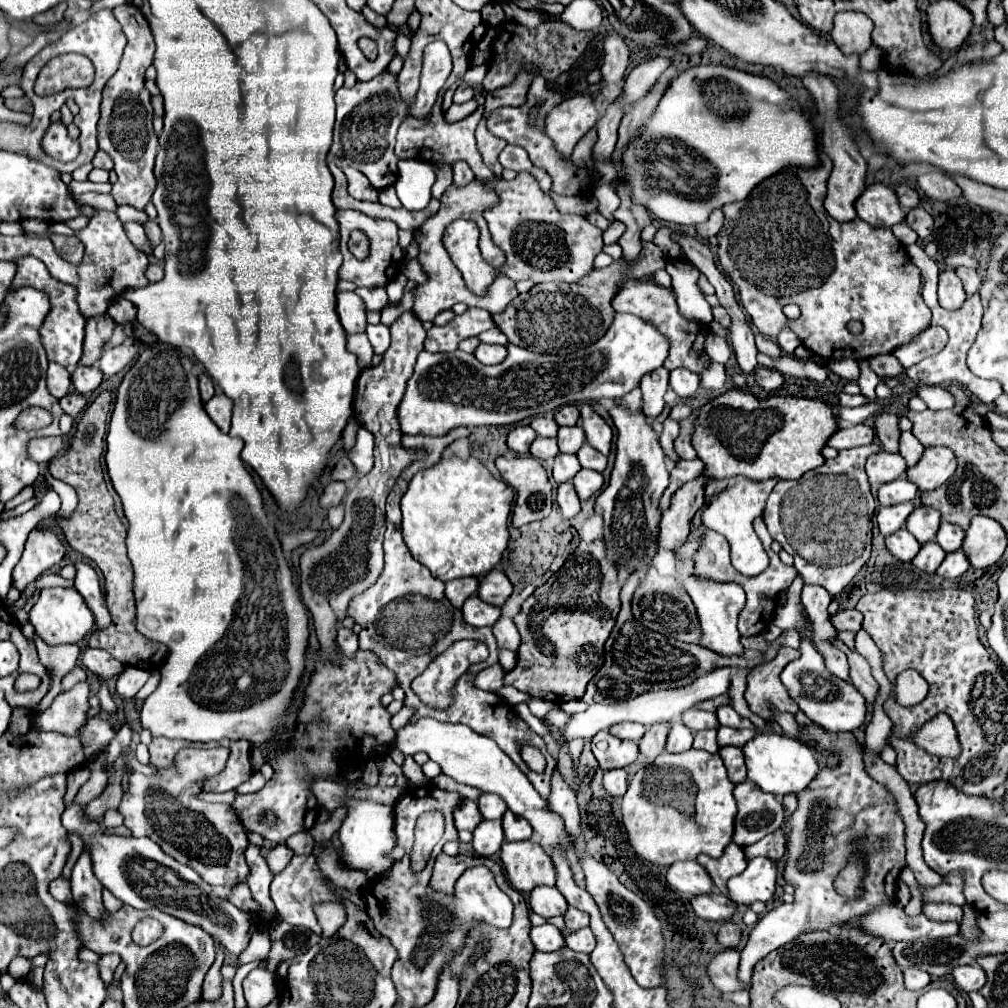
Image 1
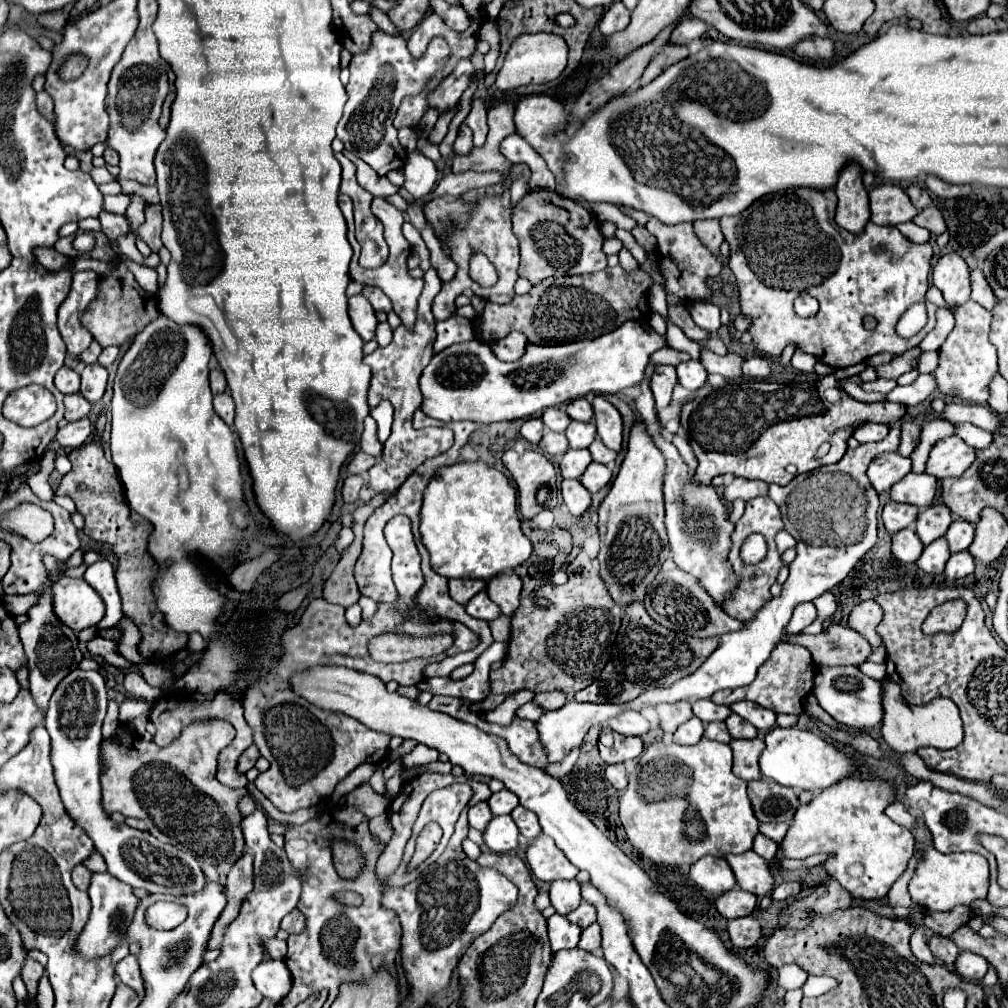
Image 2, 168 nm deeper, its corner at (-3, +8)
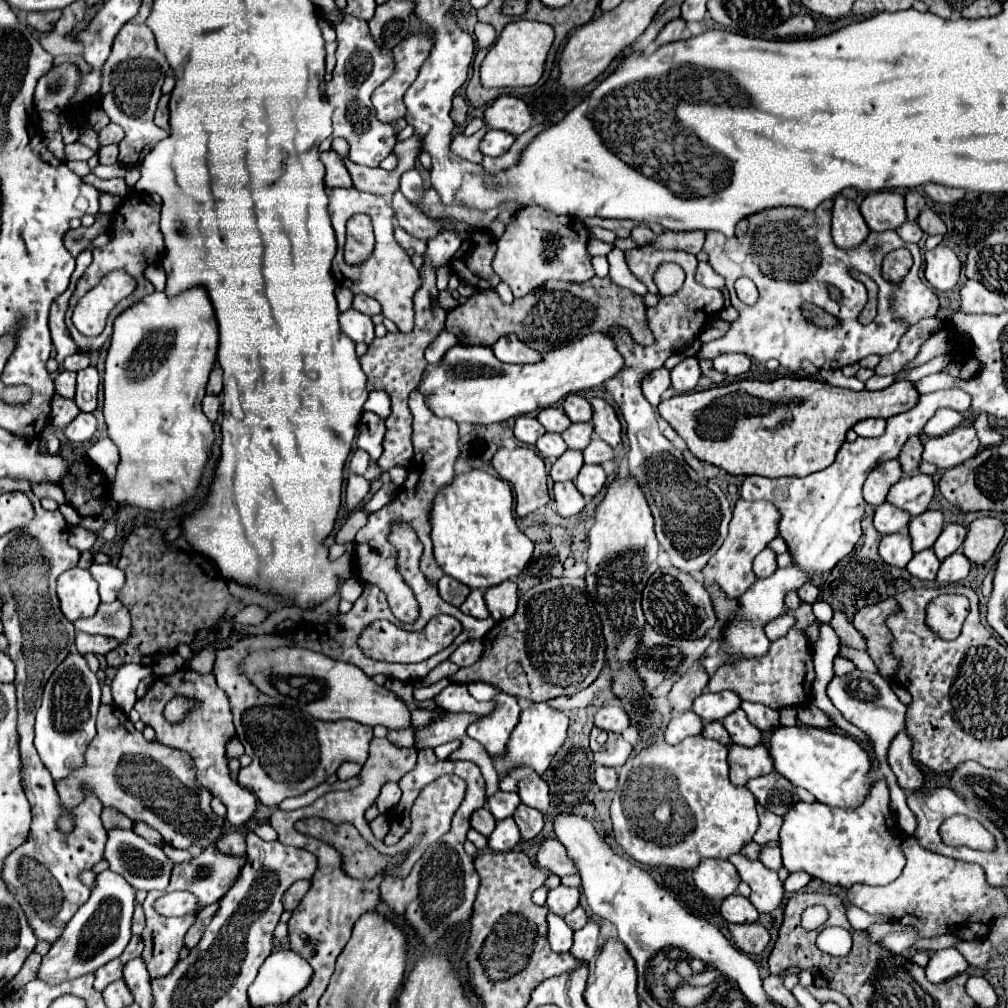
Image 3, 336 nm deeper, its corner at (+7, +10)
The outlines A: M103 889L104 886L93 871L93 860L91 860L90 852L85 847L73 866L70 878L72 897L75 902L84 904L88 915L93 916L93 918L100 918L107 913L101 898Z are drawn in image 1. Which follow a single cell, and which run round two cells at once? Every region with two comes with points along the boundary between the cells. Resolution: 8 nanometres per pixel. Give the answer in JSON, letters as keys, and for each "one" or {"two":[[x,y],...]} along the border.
{"A":"one"}

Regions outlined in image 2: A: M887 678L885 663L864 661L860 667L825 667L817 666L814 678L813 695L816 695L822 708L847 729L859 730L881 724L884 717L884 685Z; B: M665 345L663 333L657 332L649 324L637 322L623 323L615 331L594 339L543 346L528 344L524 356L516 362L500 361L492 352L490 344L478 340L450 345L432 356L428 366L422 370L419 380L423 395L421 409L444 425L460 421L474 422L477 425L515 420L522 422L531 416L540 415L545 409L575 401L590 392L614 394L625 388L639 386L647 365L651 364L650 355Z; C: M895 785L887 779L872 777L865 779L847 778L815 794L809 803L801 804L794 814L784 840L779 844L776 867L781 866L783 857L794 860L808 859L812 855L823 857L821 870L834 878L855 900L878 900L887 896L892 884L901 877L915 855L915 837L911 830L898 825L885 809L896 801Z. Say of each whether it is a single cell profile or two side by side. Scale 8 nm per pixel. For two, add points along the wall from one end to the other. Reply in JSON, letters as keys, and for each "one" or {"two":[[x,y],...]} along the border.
{"A":{"two":[[858,668],[869,676],[881,681]]},"B":"one","C":"one"}

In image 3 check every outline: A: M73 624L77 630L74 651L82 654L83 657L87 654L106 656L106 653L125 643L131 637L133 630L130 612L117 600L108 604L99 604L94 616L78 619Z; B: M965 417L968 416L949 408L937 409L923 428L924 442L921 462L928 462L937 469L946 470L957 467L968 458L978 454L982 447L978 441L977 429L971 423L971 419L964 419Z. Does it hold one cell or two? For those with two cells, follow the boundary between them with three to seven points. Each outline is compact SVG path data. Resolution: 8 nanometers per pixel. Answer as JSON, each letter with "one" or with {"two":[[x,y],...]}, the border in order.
{"A":{"two":[[77,632],[110,636],[119,645]]},"B":{"two":[[970,423],[962,423],[945,433],[924,439]]}}

